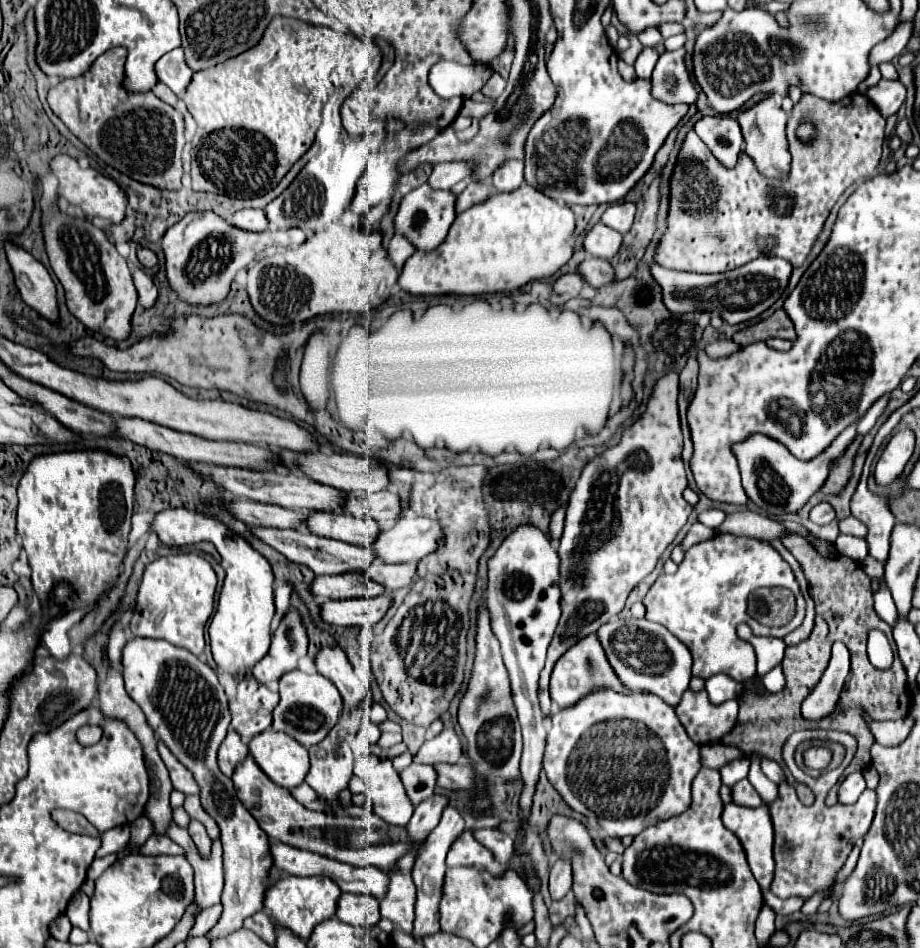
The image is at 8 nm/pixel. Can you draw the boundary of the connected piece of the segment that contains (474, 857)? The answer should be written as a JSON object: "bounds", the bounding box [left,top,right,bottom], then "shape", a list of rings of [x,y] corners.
{"bounds":[446,831,508,875],"shape":[[[464,831],[450,847],[448,857],[446,857],[446,865],[448,867],[458,867],[458,865],[480,865],[486,867],[486,871],[490,871],[492,875],[502,875],[504,869],[508,869],[508,865],[500,865],[492,859],[492,853],[488,853],[488,849],[484,849],[470,831]]]}

